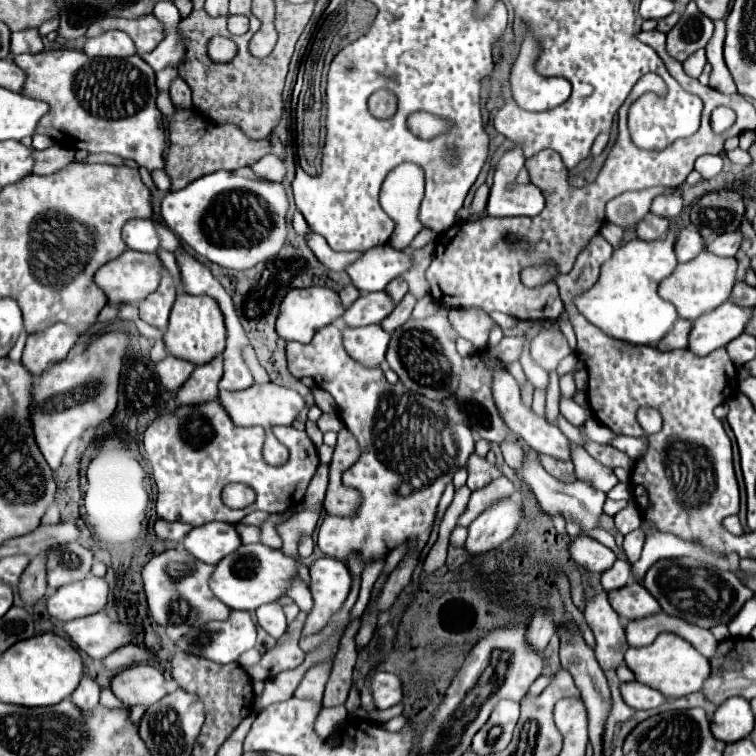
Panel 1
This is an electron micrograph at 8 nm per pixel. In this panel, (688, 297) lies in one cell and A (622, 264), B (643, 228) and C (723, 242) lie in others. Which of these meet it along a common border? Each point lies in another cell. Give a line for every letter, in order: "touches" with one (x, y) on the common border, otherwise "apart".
A: touches (666, 299)
B: apart
C: touches (719, 255)

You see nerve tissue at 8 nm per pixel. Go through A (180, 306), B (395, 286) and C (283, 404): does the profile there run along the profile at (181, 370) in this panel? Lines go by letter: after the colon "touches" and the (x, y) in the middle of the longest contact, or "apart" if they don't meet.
A: touches (182, 358)
B: apart
C: apart

